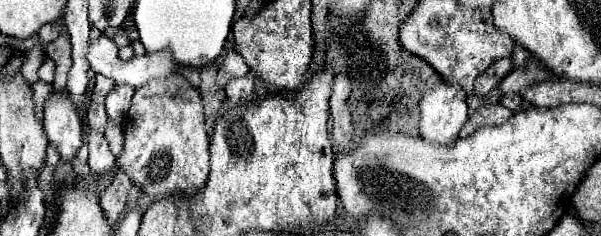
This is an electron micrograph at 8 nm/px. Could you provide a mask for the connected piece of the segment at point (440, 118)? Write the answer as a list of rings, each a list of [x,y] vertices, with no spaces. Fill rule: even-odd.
[[[441,82],[425,92],[419,108],[421,138],[441,146],[455,144],[459,130],[467,122],[467,102],[461,86]]]

